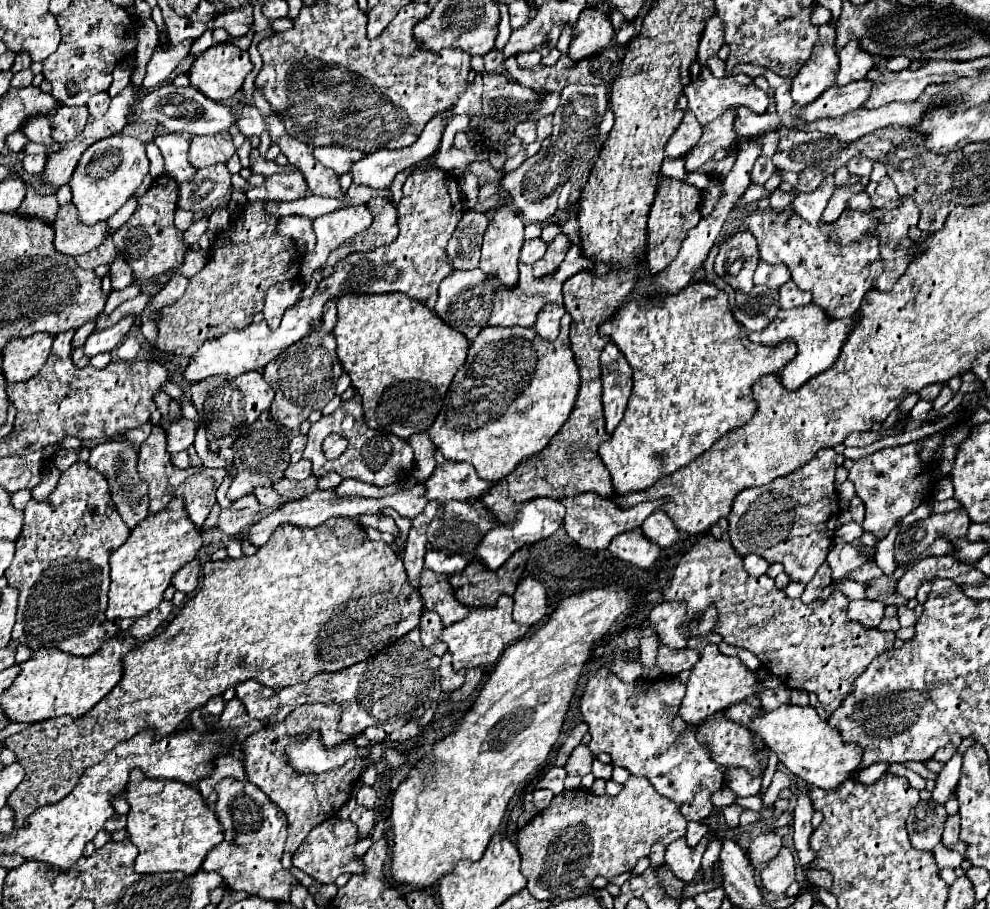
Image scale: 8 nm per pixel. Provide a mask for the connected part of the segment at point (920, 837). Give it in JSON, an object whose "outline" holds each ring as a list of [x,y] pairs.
{"outline":[[[920,801],[906,821],[906,829],[910,835],[910,843],[914,849],[920,851],[932,851],[940,843],[942,831],[946,821],[946,809],[944,805],[938,805],[936,801]]]}

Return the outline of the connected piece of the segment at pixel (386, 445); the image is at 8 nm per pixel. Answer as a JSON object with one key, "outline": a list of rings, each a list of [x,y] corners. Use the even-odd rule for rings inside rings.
{"outline":[[[354,395],[350,401],[342,401],[334,413],[320,417],[320,421],[312,423],[310,433],[308,433],[308,445],[302,457],[312,461],[312,471],[316,477],[336,471],[344,479],[358,479],[358,481],[366,481],[378,487],[406,481],[414,473],[414,455],[412,455],[412,447],[408,445],[408,441],[396,435],[390,435],[390,433],[376,433],[374,429],[370,429],[364,421],[362,401],[358,395]],[[330,433],[338,433],[348,439],[348,449],[334,461],[328,461],[322,453],[322,441]]]}

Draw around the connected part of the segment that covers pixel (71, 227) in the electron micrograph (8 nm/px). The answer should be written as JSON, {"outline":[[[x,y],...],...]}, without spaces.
{"outline":[[[70,203],[58,209],[58,219],[54,221],[52,229],[56,233],[54,237],[56,251],[68,257],[88,253],[106,239],[106,221],[102,221],[100,225],[88,227],[78,219],[76,207],[72,207]]]}

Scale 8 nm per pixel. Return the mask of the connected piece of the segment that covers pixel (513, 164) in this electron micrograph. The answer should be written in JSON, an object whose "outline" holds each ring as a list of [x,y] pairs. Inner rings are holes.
{"outline":[[[522,143],[522,149],[520,149],[514,157],[510,157],[510,159],[506,161],[506,171],[504,171],[504,173],[514,171],[514,169],[516,169],[516,167],[520,167],[524,161],[526,161],[526,143]]]}

